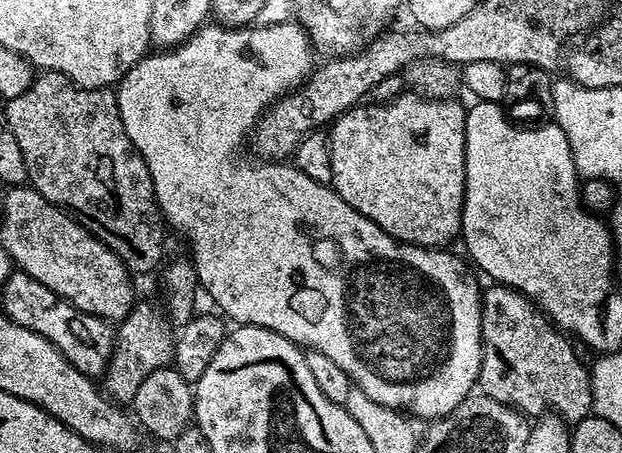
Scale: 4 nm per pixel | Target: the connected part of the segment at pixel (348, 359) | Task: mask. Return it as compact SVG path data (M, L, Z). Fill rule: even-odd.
M298 22L274 24L272 27L258 25L246 29L224 27L222 25L204 25L184 43L177 47L148 54L134 63L117 84L119 112L129 133L129 141L141 153L149 169L149 177L155 186L155 199L159 203L159 213L166 226L180 231L191 246L189 258L195 264L200 288L239 325L264 327L285 336L290 343L307 351L325 353L335 364L341 365L358 390L364 391L373 401L389 409L406 413L416 420L434 421L442 415L453 413L476 390L483 356L483 338L481 337L481 287L475 284L473 276L467 272L468 264L450 255L450 250L433 247L417 247L414 243L402 243L385 233L371 219L367 219L357 209L353 209L335 192L335 188L305 177L299 168L287 161L256 161L250 154L243 152L243 143L248 142L254 132L260 115L277 99L282 99L289 91L294 91L307 82L313 71L313 48L306 31Z

